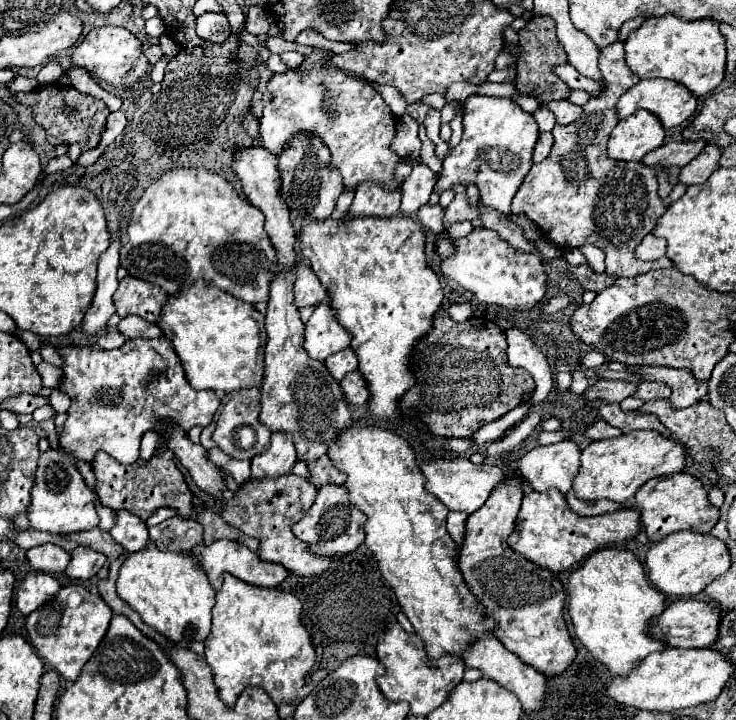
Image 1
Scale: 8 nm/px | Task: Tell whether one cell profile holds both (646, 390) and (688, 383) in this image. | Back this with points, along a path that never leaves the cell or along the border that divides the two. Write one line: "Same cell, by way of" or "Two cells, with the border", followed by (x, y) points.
Two cells, with the border (641, 379), (661, 382), (667, 384), (669, 387), (672, 387), (672, 395), (670, 397)

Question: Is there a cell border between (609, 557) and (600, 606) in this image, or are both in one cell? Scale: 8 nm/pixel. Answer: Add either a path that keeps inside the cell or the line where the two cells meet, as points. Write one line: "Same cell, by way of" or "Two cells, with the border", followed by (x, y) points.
Same cell, by way of (603, 586)

